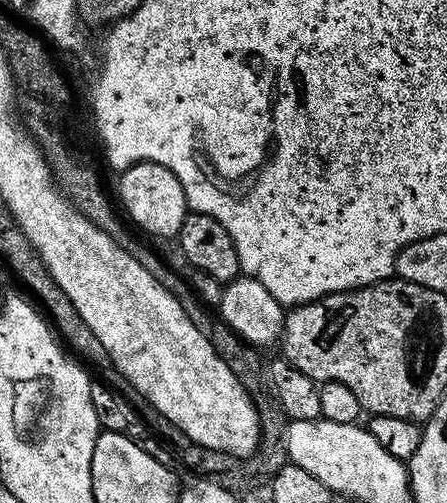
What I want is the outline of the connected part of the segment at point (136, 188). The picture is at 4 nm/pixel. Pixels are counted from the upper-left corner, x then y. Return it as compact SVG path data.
M150 161L130 165L120 174L120 177L121 201L125 204L130 219L134 221L132 224L142 234L145 232L150 233L153 237L177 239L181 234L186 217L191 212L187 203L187 195L183 191L183 183L179 183L179 179L175 179L175 175L167 166L156 165Z

